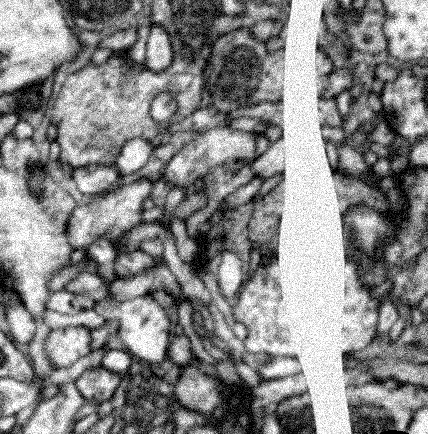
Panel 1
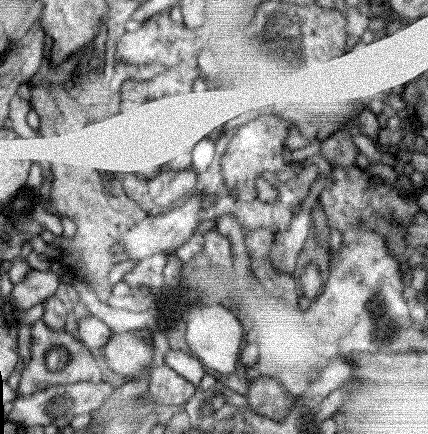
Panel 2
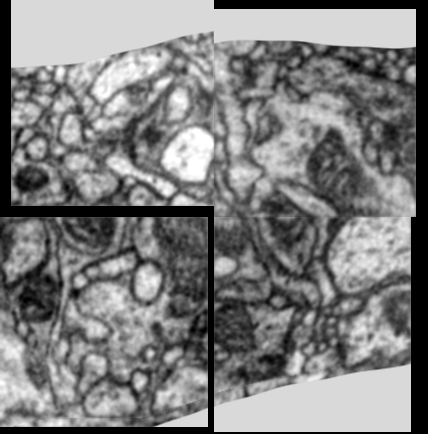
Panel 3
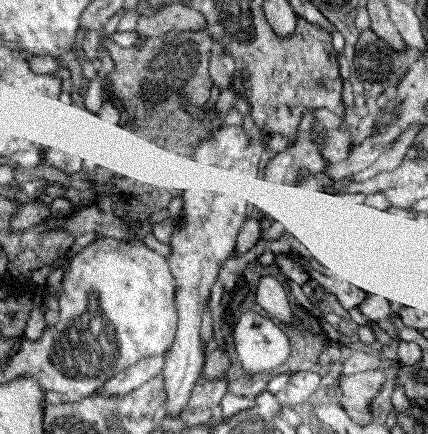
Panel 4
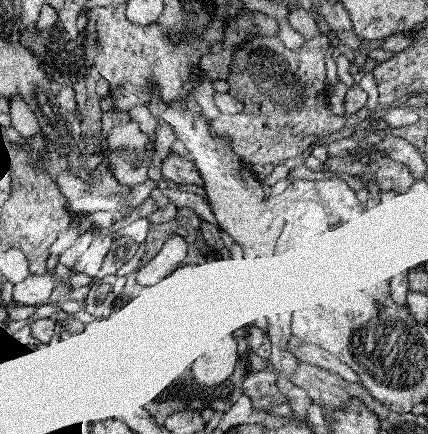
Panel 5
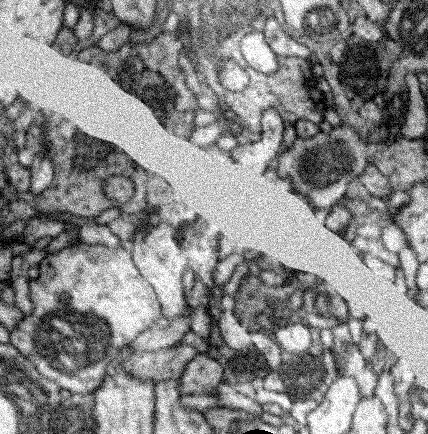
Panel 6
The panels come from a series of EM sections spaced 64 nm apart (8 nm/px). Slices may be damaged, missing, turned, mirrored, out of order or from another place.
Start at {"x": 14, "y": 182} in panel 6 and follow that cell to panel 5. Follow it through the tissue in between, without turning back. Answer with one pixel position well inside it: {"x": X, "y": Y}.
{"x": 356, "y": 100}

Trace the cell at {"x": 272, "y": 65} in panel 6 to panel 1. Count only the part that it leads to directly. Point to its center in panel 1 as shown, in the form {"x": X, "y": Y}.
{"x": 160, "y": 54}

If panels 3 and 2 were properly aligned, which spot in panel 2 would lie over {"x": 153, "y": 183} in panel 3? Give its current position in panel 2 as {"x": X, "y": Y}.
{"x": 178, "y": 365}

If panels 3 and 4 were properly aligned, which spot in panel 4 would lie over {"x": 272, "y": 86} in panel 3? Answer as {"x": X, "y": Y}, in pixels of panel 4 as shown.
{"x": 159, "y": 239}

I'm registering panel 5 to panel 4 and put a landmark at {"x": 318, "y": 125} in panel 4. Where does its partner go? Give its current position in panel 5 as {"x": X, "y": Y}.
{"x": 135, "y": 126}

